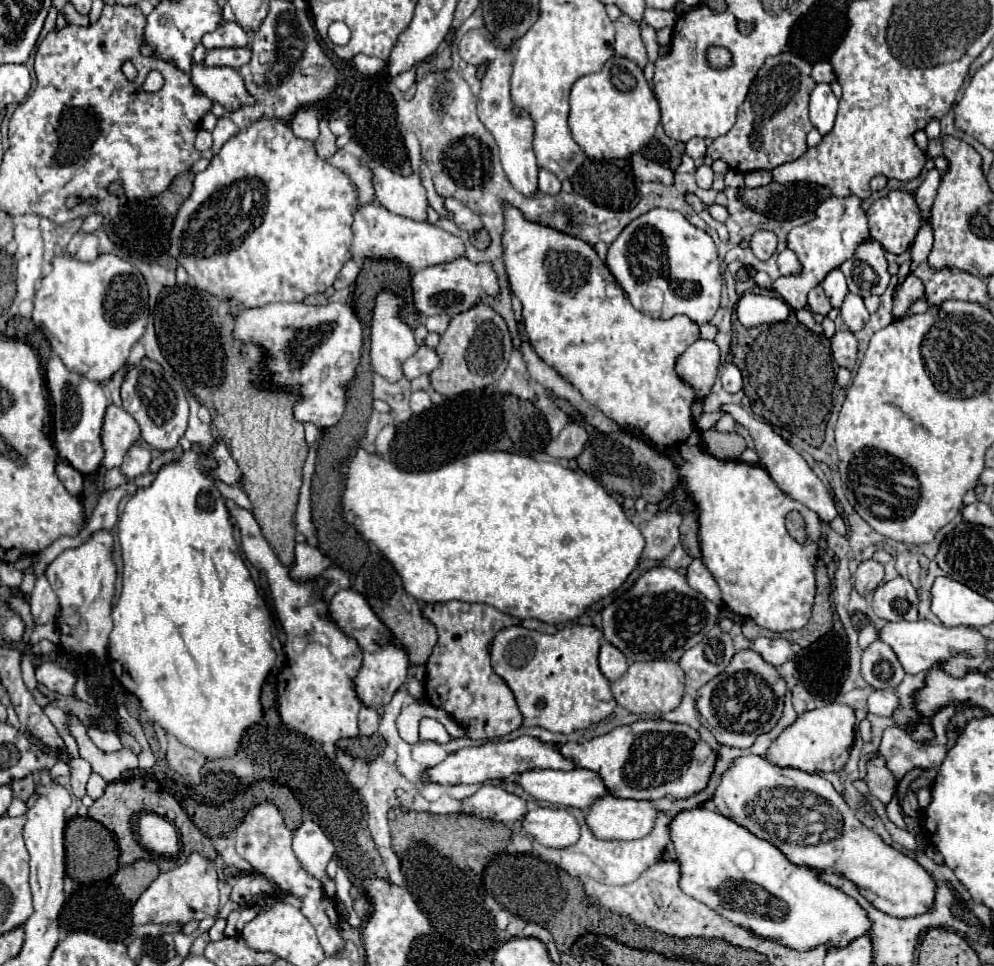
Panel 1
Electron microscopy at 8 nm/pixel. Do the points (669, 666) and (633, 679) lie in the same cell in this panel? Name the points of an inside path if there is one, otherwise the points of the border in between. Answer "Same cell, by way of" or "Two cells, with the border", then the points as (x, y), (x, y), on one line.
Same cell, by way of (651, 685), (644, 689)

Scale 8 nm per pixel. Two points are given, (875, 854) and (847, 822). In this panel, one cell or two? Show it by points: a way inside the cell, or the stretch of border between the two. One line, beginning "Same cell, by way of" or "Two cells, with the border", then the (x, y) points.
Same cell, by way of (854, 848)

